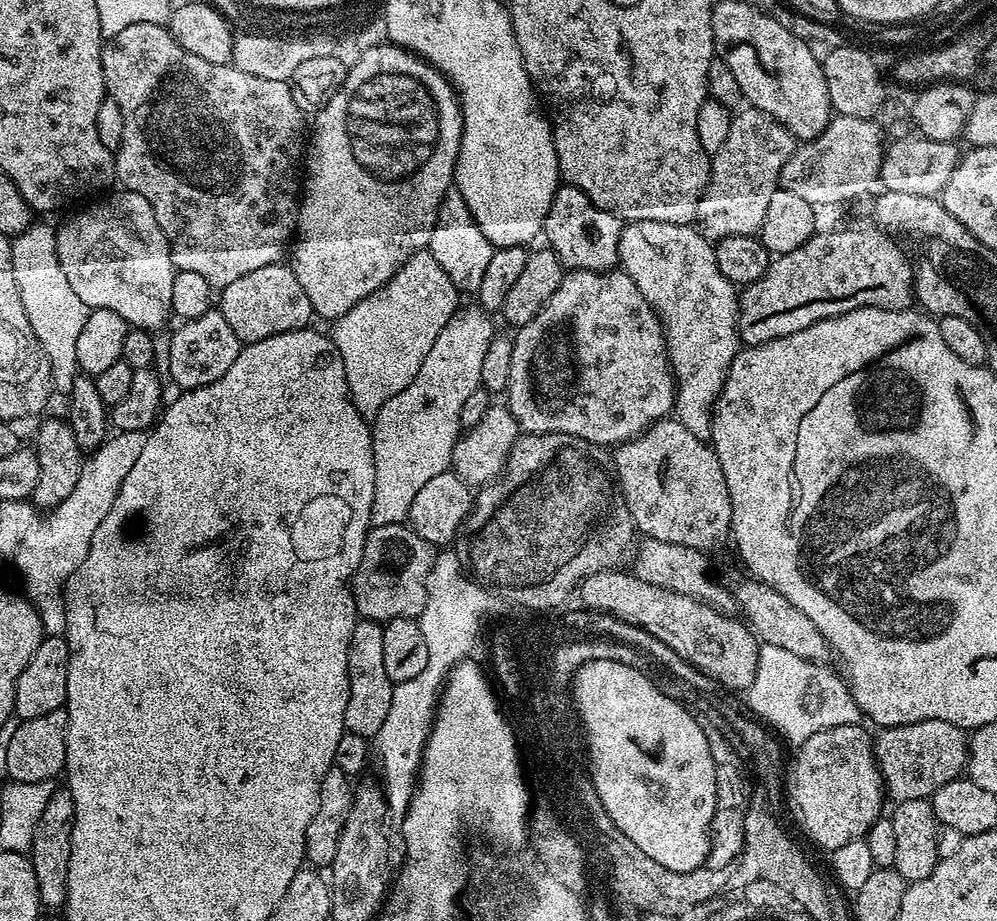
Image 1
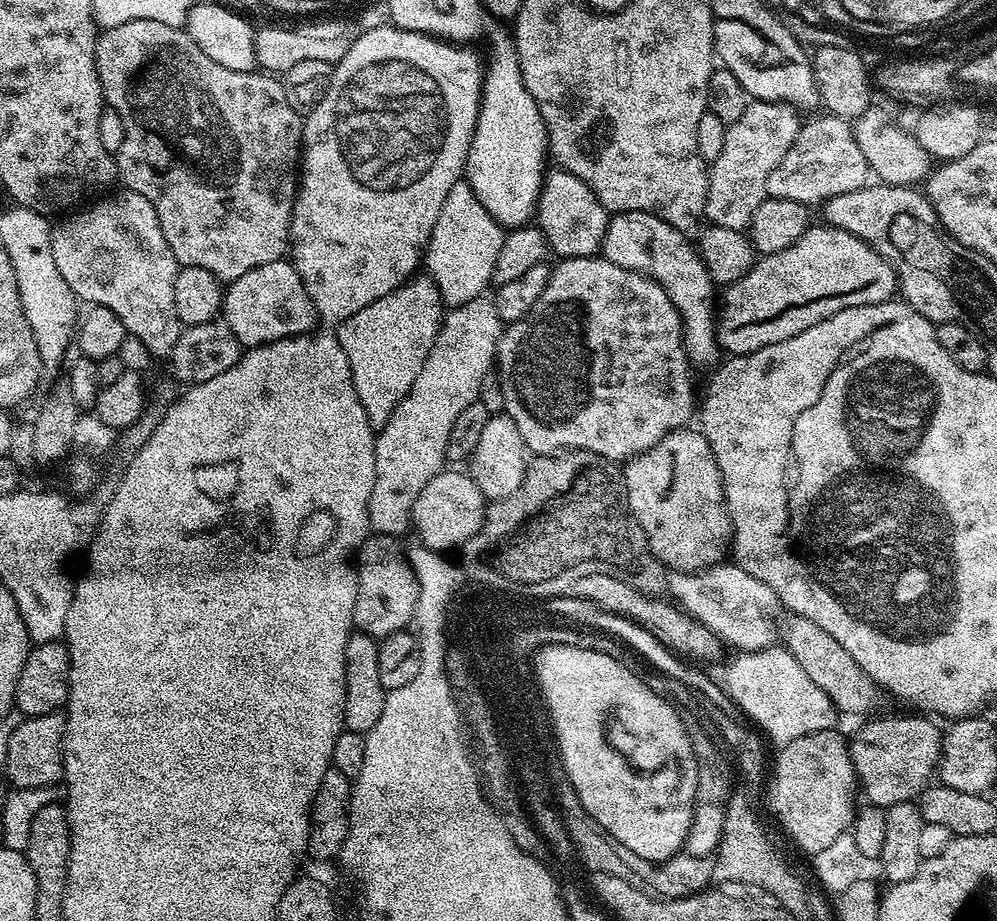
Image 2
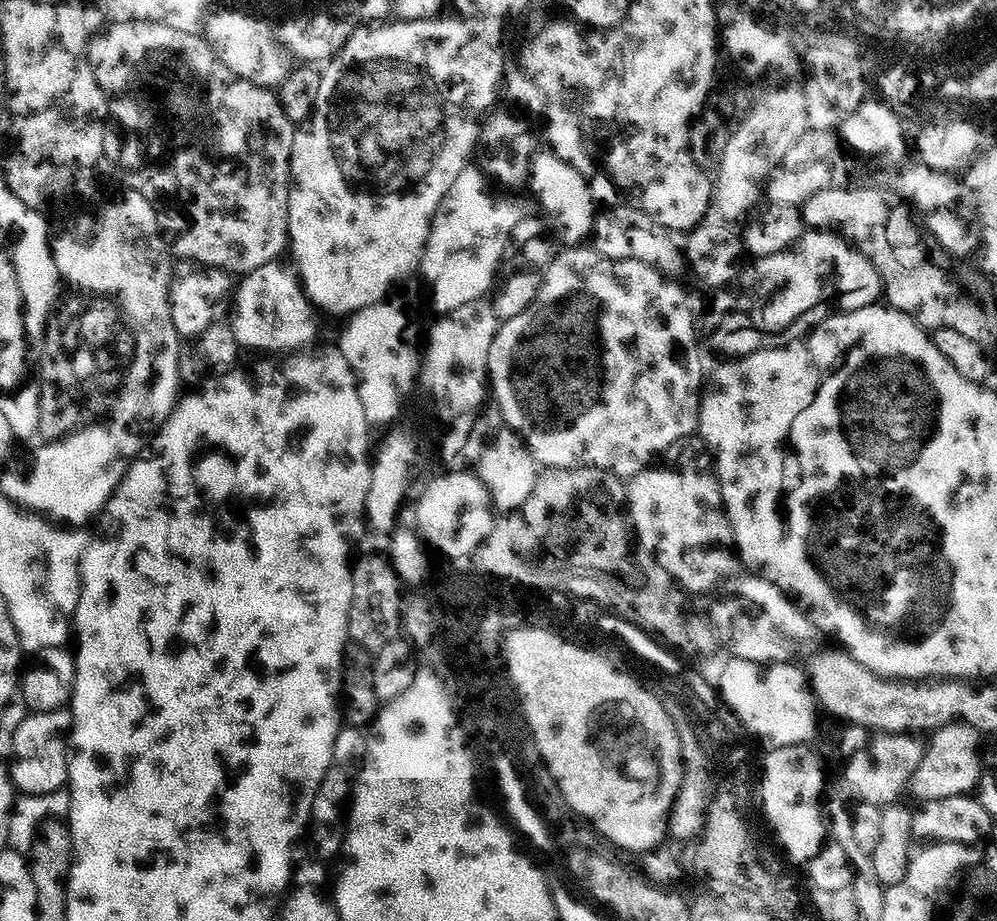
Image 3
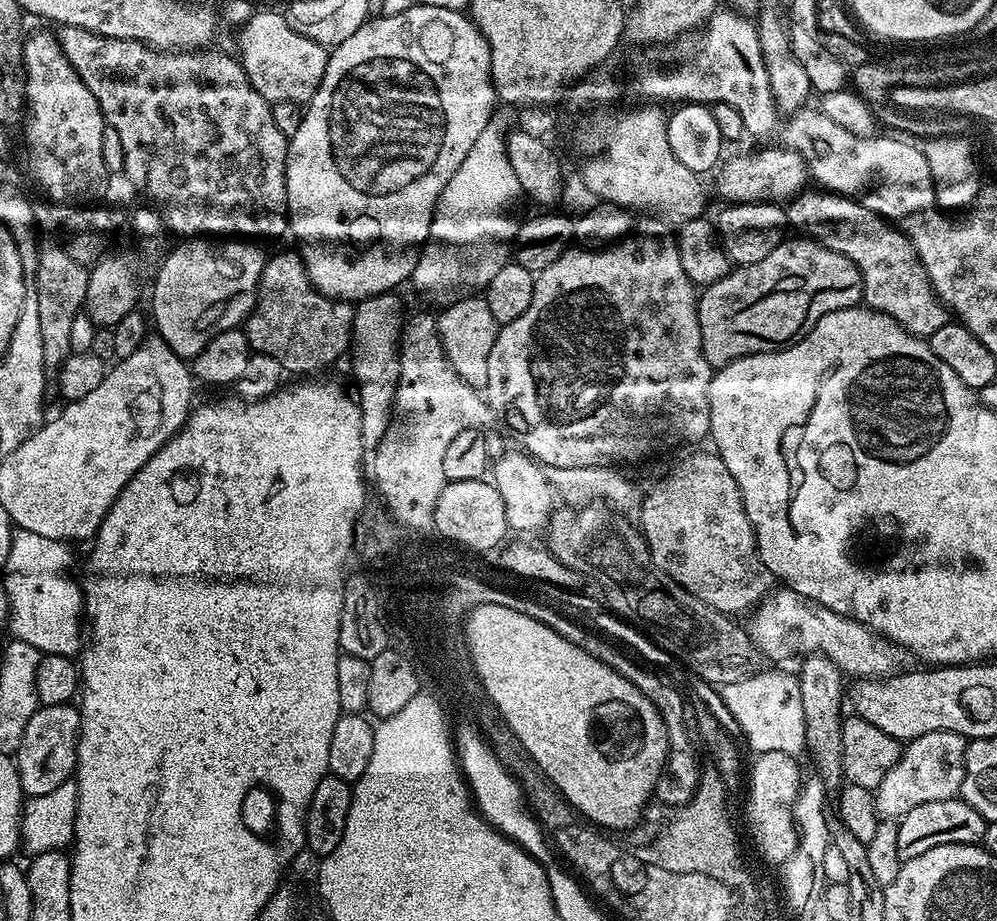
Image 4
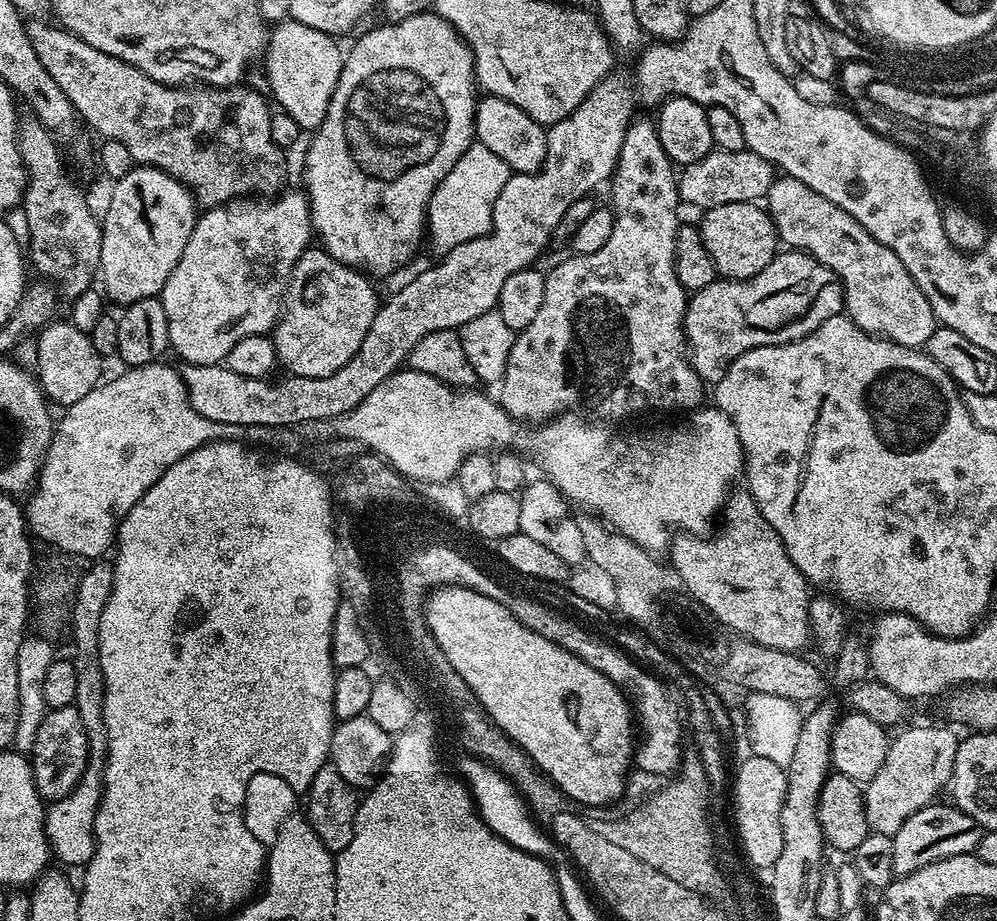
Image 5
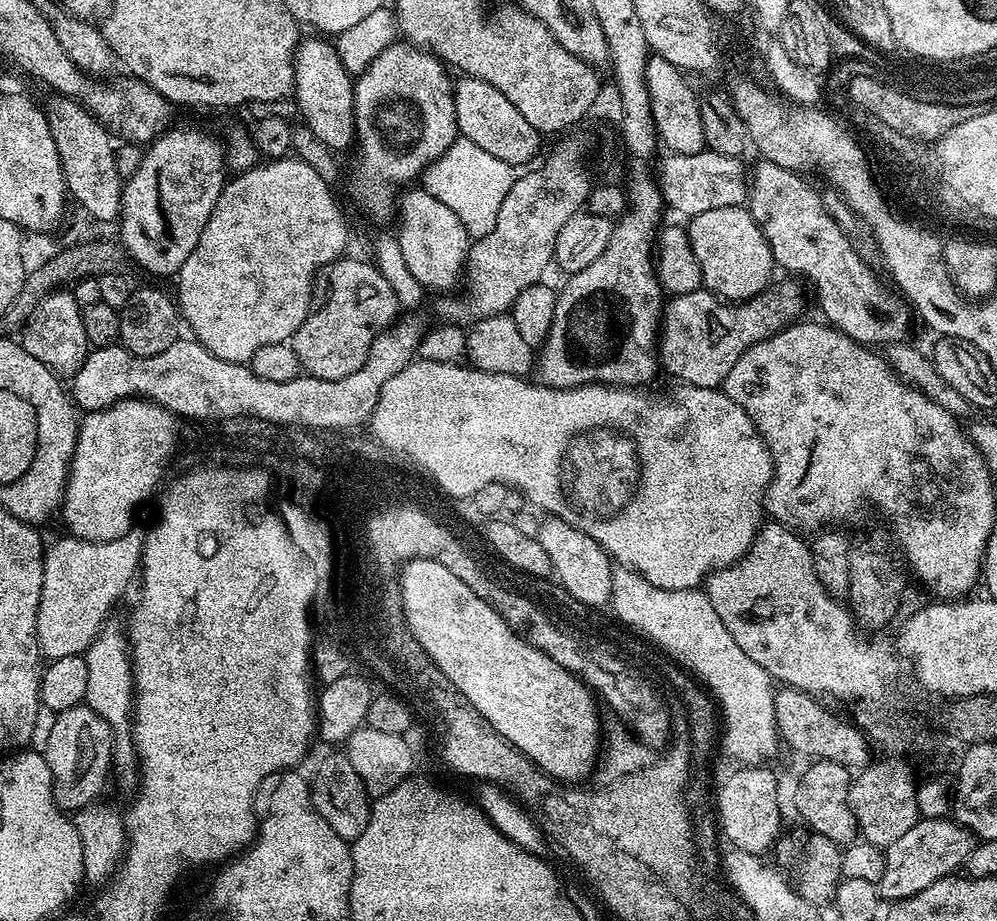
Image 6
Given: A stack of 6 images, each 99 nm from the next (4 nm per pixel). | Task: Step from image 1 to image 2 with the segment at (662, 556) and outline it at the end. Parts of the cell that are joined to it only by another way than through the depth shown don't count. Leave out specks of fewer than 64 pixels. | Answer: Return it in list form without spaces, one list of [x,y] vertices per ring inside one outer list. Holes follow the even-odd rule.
[[[721,562],[699,570],[672,570],[667,574],[668,588],[673,596],[671,599],[682,606],[688,615],[711,629],[725,645],[733,644],[738,648],[736,650],[746,653],[762,651],[777,643],[777,598],[770,586],[746,574],[739,564]]]

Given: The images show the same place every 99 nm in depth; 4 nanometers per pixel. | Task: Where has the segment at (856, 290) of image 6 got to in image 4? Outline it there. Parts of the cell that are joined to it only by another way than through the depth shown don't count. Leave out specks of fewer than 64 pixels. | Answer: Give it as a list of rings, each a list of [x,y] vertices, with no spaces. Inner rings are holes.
[[[805,190],[787,201],[786,215],[789,225],[793,229],[796,227],[800,231],[797,233],[807,233],[811,239],[817,240],[822,246],[826,246],[846,258],[850,258],[850,262],[854,262],[854,266],[858,266],[864,283],[863,303],[867,307],[873,308],[875,312],[881,312],[890,318],[894,318],[907,332],[921,338],[932,336],[934,330],[939,330],[942,325],[949,323],[950,313],[948,309],[937,298],[936,291],[932,289],[930,278],[920,264],[914,246],[899,228],[889,224],[887,220],[883,220],[878,214],[866,210],[866,206],[862,206],[850,196],[840,196],[836,192],[827,190],[815,191]]]

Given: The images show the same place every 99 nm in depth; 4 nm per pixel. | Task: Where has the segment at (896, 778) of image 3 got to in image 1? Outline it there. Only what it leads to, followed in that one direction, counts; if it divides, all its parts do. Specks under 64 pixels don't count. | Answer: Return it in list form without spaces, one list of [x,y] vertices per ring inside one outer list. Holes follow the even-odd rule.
[[[927,720],[926,722],[880,728],[877,733],[872,742],[872,754],[880,768],[883,789],[889,797],[893,796],[893,801],[927,800],[942,786],[946,786],[946,782],[961,779],[965,775],[968,767],[970,741],[969,733],[965,729],[954,726],[950,722]]]

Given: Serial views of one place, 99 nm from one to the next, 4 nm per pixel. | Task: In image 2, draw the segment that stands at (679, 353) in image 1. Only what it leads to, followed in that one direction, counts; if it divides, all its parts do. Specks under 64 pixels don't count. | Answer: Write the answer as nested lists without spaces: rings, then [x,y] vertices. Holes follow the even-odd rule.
[[[617,212],[611,217],[606,226],[604,235],[603,259],[614,262],[631,272],[641,272],[650,277],[674,302],[674,306],[680,315],[680,324],[684,328],[684,349],[688,355],[689,365],[717,363],[716,352],[716,321],[718,319],[718,288],[712,283],[710,274],[702,262],[697,245],[687,240],[681,229],[670,226],[662,218],[658,218],[649,212]]]

